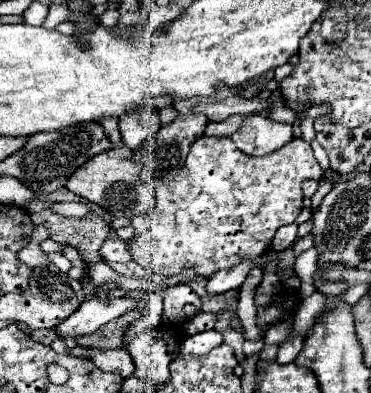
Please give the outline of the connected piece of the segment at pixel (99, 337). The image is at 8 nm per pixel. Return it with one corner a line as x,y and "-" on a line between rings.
129,312
119,316
117,320
101,326
97,332
89,336
79,336
77,344
79,346
91,346
91,348
121,348
123,346
123,336
131,324
135,324
141,318
141,312

